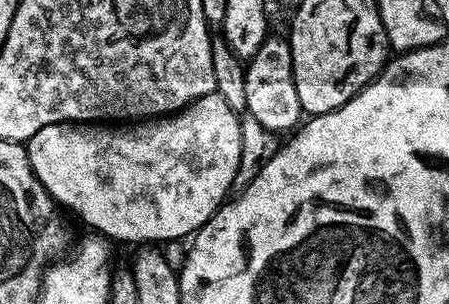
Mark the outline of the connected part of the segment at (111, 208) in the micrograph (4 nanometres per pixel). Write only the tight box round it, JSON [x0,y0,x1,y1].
[27,90,241,242]

